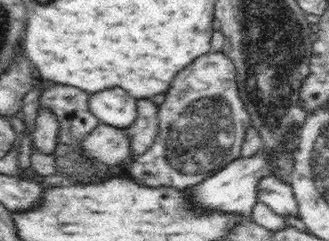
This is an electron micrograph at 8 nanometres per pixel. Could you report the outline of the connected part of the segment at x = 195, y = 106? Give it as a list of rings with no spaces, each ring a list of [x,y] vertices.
[[[225,52],[199,57],[173,79],[165,101],[159,105],[158,124],[154,145],[135,157],[128,171],[145,186],[193,188],[241,157],[247,129],[252,124],[238,92],[235,66]]]

